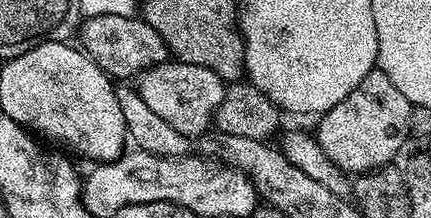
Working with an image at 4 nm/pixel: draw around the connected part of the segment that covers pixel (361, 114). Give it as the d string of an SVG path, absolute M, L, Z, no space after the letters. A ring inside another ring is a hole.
M381 70L369 72L348 98L317 117L317 142L335 166L349 174L387 167L393 161L390 159L405 146L406 139L411 139L411 107L408 98L396 90L396 82L392 82L388 74Z

